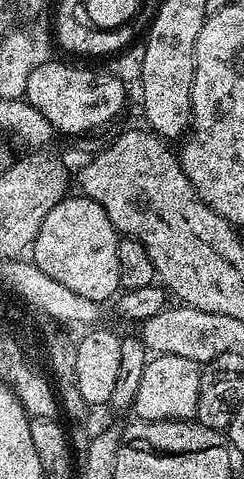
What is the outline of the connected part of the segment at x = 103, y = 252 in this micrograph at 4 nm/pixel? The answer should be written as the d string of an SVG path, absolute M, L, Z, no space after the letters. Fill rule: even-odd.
M67 196L44 216L40 232L34 238L32 260L52 280L64 284L76 296L84 296L99 304L113 299L120 290L120 269L117 246L120 235L115 230L108 212L96 204L96 200L85 196Z

